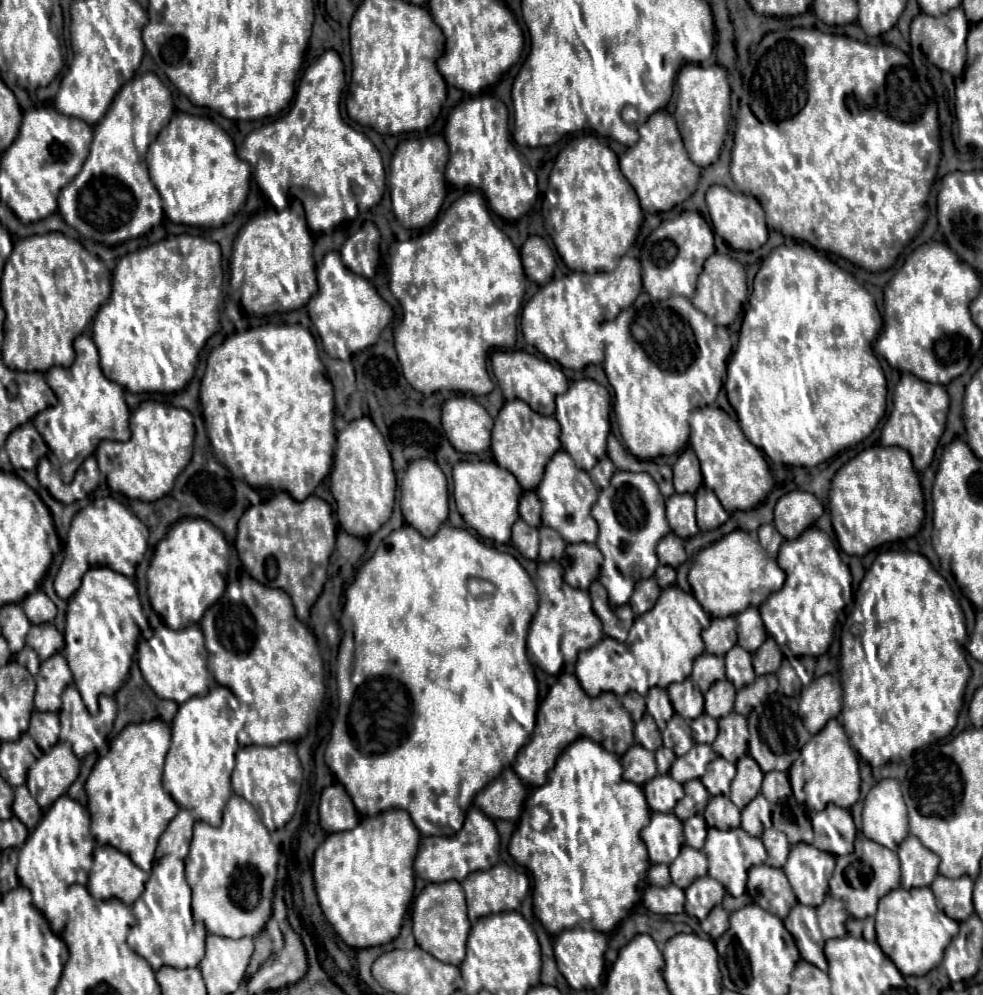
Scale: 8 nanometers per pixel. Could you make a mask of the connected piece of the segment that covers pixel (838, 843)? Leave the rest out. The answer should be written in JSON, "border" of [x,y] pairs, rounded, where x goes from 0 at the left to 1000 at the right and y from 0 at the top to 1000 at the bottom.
{"border":[[[842,807],[838,815],[826,821],[828,831],[828,849],[846,859],[865,859],[869,855],[871,829],[863,813],[857,813],[848,807]]]}

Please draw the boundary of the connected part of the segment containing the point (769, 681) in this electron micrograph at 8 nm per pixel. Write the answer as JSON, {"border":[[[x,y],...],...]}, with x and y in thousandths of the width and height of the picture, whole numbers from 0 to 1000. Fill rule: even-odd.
{"border":[[[786,677],[770,679],[768,684],[749,695],[747,714],[761,720],[769,710],[791,691],[790,680]]]}

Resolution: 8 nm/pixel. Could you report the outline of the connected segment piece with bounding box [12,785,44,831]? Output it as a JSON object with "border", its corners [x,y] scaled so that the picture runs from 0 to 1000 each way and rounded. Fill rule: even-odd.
{"border":[[[20,789],[14,793],[14,809],[12,809],[14,819],[28,831],[28,835],[33,835],[39,825],[43,823],[43,813],[39,811],[39,807],[33,803],[33,799],[28,797],[26,789]]]}

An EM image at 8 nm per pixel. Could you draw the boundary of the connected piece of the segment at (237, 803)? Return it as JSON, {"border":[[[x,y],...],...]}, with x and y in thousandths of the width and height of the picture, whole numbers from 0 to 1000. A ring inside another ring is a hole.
{"border":[[[236,799],[228,813],[226,829],[216,831],[205,825],[197,829],[197,841],[193,847],[193,857],[189,861],[189,883],[195,893],[197,924],[205,926],[212,938],[234,942],[234,944],[258,942],[260,938],[264,938],[277,918],[281,867],[283,867],[283,851],[277,847],[275,837],[269,831],[267,823],[248,801]]]}

